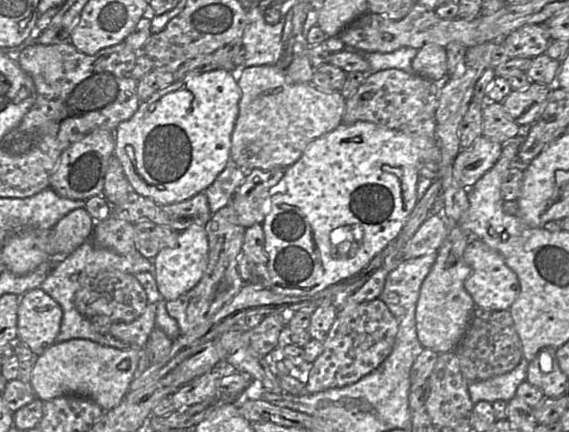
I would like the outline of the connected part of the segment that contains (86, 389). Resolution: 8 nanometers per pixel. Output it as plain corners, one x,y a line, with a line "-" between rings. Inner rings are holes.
71,339
65,342
54,343
42,355
35,357
30,384
36,397
42,401
74,394
92,399
104,411
107,411
116,407
129,392
130,384
135,378
135,371
142,353
142,348
139,347
121,350
103,346
88,339

